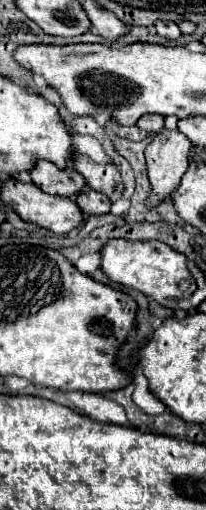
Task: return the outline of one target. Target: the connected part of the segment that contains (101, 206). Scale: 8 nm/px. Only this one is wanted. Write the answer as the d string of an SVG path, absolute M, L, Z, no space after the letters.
M87 190L77 196L77 206L89 216L91 214L107 214L111 208L111 200L107 200L107 196L101 192Z

